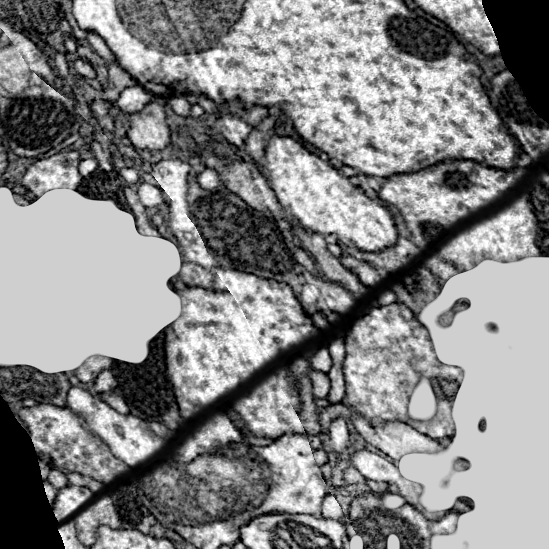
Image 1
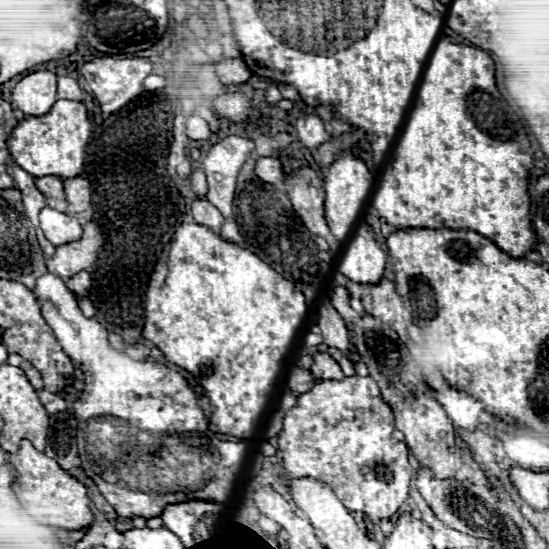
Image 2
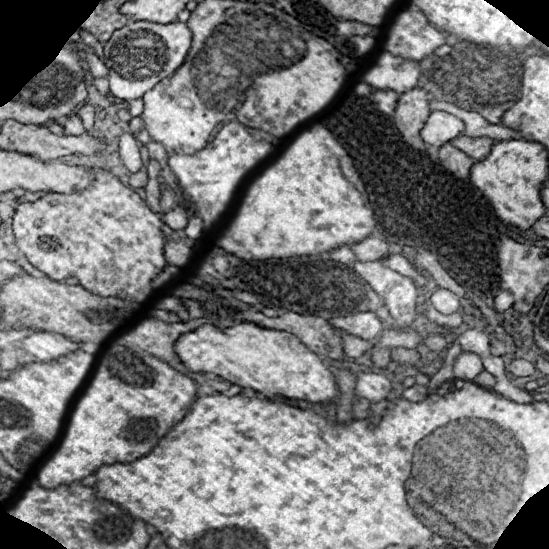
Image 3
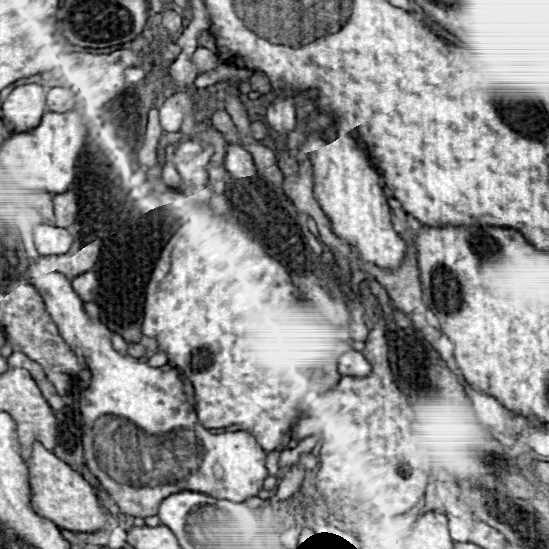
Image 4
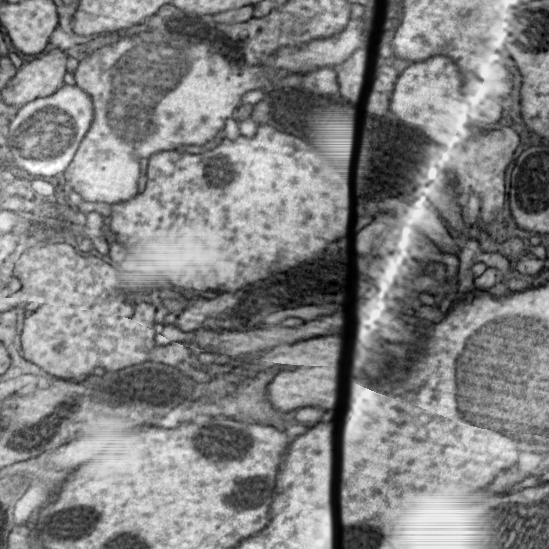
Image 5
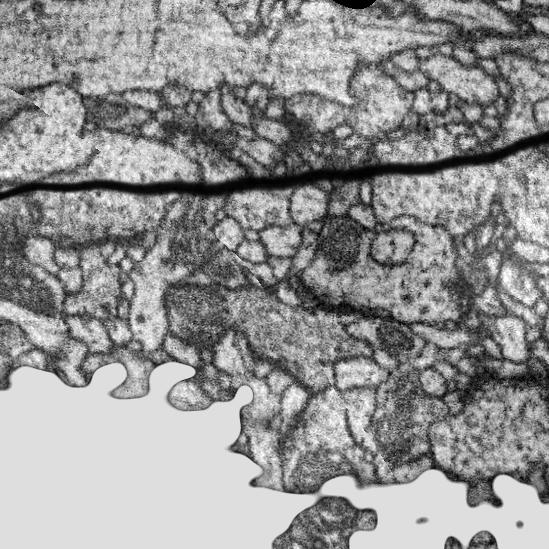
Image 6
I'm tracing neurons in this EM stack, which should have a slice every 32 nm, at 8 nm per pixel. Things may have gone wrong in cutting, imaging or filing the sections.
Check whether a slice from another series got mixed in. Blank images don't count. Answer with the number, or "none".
6

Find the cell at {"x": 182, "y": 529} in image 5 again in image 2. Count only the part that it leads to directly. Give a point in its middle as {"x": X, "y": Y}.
{"x": 497, "y": 324}

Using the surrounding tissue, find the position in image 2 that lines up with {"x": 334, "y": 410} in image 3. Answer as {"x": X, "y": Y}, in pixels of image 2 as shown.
{"x": 356, "y": 141}

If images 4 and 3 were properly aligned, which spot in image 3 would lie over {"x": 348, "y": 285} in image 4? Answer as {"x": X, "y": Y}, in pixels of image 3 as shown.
{"x": 193, "y": 297}

